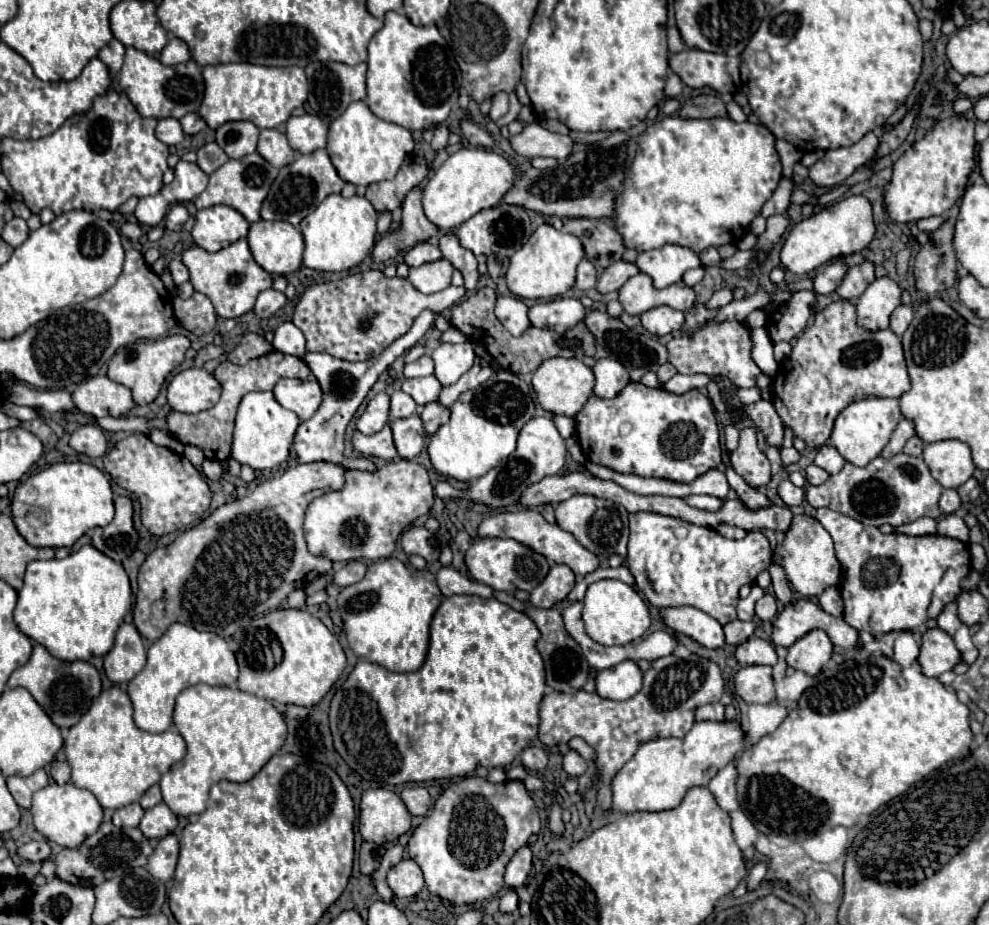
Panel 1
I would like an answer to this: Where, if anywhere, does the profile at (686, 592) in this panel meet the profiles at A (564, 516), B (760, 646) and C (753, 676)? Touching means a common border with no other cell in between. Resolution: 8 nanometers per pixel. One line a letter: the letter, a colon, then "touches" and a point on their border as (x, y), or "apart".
A: touches (628, 529)
B: apart
C: apart

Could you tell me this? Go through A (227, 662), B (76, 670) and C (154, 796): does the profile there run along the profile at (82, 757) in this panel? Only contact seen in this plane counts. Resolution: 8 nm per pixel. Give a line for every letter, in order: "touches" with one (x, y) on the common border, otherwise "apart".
A: touches (135, 721)
B: touches (83, 713)
C: touches (146, 790)

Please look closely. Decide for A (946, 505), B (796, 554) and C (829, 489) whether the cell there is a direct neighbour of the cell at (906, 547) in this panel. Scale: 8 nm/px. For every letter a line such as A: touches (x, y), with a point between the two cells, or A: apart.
A: apart
B: touches (831, 538)
C: touches (849, 516)

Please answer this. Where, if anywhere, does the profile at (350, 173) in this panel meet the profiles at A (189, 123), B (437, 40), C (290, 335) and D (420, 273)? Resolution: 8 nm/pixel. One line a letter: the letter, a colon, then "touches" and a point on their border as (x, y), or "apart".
A: apart
B: touches (385, 120)
C: apart
D: apart

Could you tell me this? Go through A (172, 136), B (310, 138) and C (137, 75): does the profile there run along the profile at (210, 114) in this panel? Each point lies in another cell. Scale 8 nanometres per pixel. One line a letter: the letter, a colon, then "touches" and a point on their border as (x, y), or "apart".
A: apart
B: touches (287, 119)
C: touches (203, 89)

